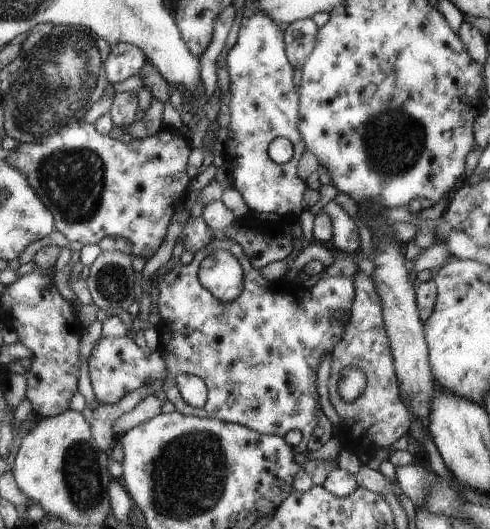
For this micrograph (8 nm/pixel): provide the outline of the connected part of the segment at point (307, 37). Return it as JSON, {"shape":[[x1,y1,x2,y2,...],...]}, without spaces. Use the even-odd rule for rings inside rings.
{"shape":[[298,19,283,26,283,43,288,62,302,68,307,56,315,48,315,34,318,32,312,19]]}

